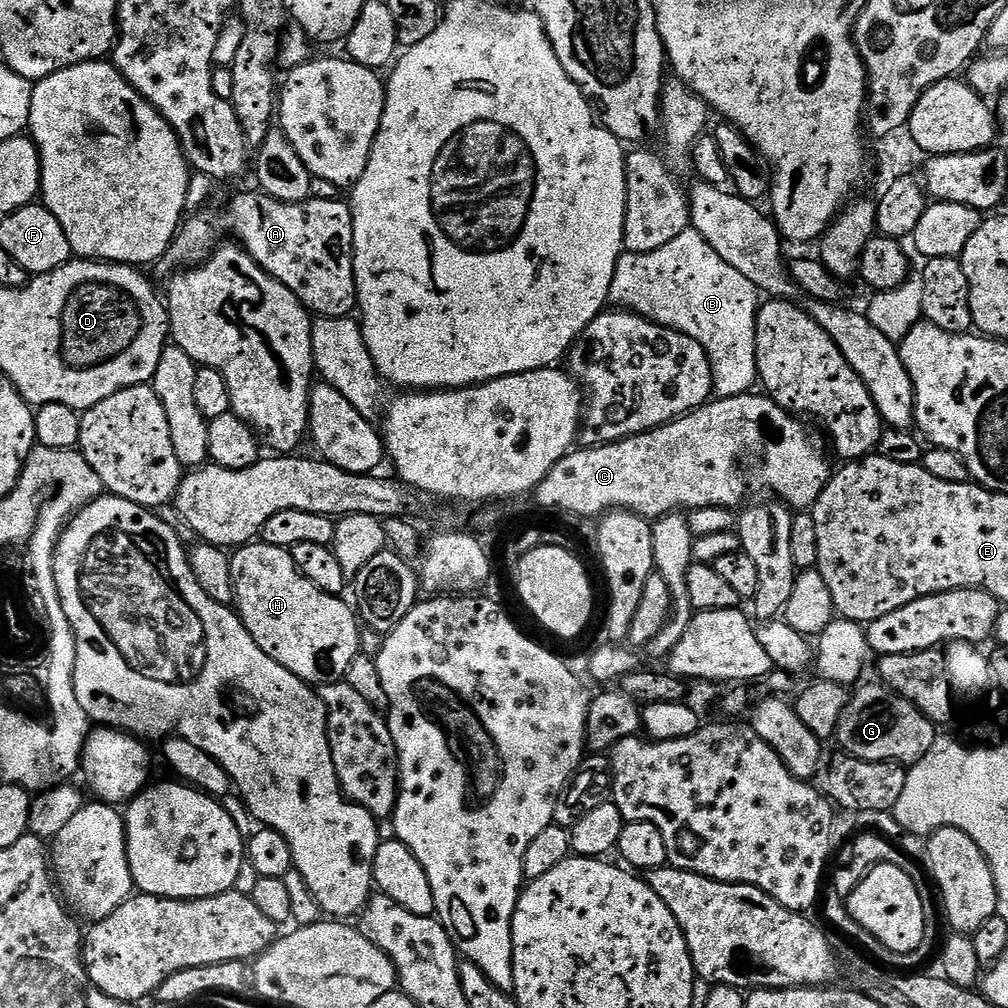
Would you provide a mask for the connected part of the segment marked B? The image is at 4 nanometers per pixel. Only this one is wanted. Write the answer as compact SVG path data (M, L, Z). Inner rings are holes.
M694 230L683 232L674 238L674 242L666 242L662 250L650 250L650 254L624 252L616 263L608 298L617 309L637 312L639 316L645 316L663 328L673 328L676 332L694 338L712 364L712 386L717 397L747 396L755 389L752 387L757 387L756 314L760 311L761 297L750 278L738 274L730 262L722 262L714 246L710 246L702 234Z

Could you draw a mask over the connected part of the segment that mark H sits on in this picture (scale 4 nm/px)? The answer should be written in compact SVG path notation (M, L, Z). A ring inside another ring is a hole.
M253 542L237 547L231 553L231 558L232 581L236 591L234 608L246 626L250 638L258 642L260 649L309 686L343 681L350 670L350 662L354 662L354 658L361 655L362 628L353 605L351 608L346 602L347 599L318 590L314 582L310 582L300 573L291 551L287 548Z

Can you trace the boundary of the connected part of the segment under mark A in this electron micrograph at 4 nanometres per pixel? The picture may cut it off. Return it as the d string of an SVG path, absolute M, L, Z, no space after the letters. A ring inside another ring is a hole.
M259 190L244 192L240 201L232 208L232 228L236 231L235 239L239 241L245 252L251 254L254 262L262 266L282 286L286 286L295 294L309 313L317 317L347 316L357 311L356 275L352 261L352 210L347 203L340 200L316 200L309 198L291 204L273 196L265 196Z

